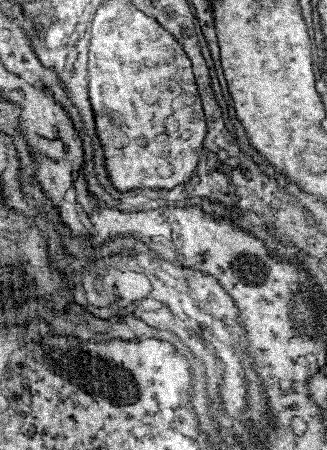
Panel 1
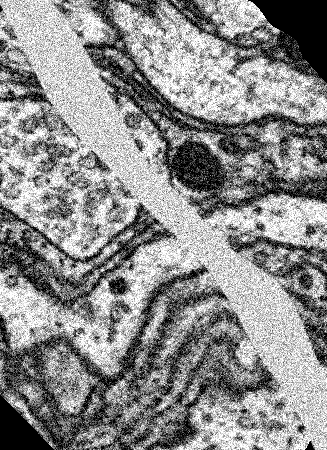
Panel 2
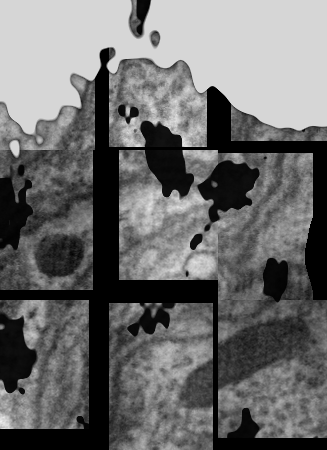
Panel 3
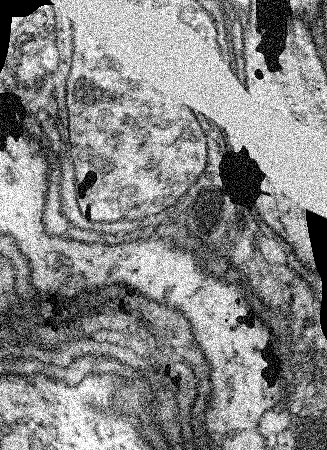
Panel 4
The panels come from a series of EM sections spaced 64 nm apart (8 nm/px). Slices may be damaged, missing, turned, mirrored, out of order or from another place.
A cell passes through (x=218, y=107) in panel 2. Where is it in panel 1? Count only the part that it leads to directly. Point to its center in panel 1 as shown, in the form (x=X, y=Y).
(x=265, y=54)

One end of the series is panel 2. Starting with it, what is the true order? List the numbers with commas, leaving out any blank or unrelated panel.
2, 4, 1, 3

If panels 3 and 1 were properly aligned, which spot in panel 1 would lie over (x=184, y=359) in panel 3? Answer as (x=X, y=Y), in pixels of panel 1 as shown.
(x=136, y=356)

